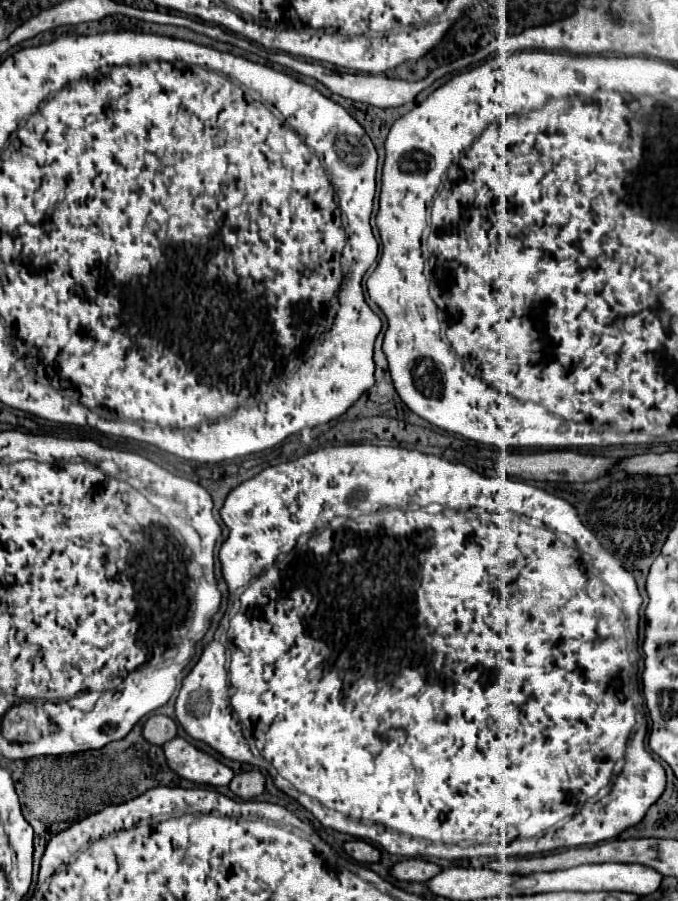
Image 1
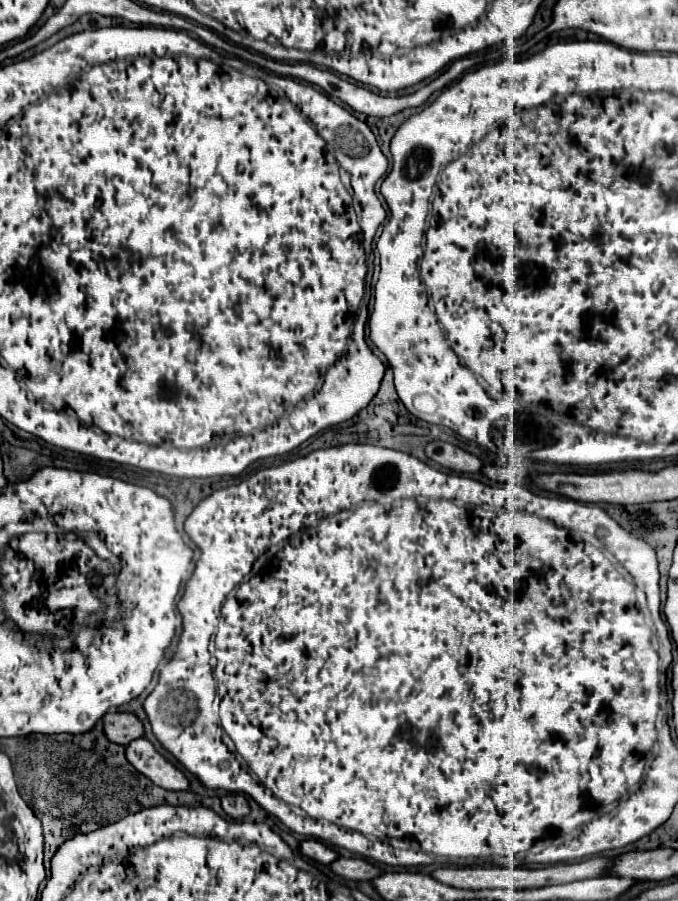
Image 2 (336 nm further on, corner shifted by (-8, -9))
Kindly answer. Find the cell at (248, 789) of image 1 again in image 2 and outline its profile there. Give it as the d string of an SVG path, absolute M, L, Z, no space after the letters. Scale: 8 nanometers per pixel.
M229 793L229 795L221 797L221 807L233 819L243 819L245 815L249 815L247 799L243 795L237 795L237 793Z

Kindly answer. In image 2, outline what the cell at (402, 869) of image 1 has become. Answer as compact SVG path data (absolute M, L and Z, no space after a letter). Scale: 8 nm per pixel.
M339 857L333 863L329 863L329 869L333 873L337 873L345 879L353 879L353 881L371 881L373 877L379 875L377 867L373 867L371 863L367 863L363 859L357 859L357 857L351 857L351 859Z

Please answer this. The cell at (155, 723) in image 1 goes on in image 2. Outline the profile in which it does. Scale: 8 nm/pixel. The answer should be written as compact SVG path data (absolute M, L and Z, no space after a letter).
M105 713L103 719L103 731L105 731L105 737L113 743L129 743L131 739L139 739L143 737L143 725L141 721L131 715L131 713Z

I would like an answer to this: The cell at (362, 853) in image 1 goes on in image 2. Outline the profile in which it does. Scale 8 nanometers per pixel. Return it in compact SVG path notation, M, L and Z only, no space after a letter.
M315 839L301 841L299 851L301 851L303 855L307 855L309 859L313 859L313 861L317 861L317 863L323 863L323 865L331 863L333 859L337 859L337 853L335 853L335 851L331 851L329 847L321 845L321 843L319 843L319 841L315 841Z

